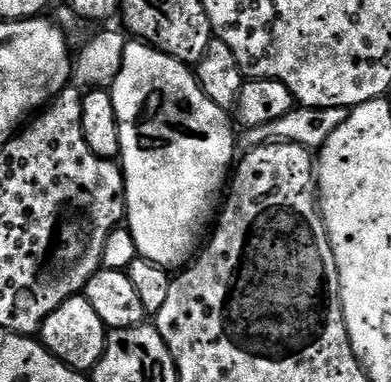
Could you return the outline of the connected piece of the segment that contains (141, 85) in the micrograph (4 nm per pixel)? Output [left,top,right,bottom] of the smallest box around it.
[111,41,235,269]

